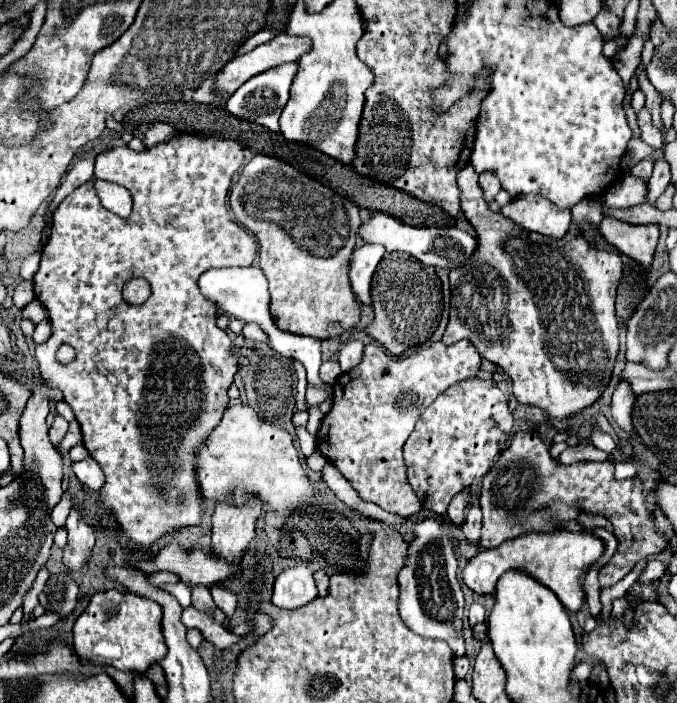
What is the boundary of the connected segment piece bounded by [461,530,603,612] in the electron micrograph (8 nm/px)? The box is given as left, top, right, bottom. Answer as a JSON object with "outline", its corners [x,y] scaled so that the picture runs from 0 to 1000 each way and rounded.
{"outline":[[[823,754],[814,760],[784,757],[767,765],[758,765],[752,771],[743,771],[740,777],[728,782],[705,785],[699,794],[693,794],[690,805],[684,808],[681,825],[702,845],[728,848],[737,822],[749,811],[770,811],[775,817],[784,817],[784,822],[790,822],[802,834],[808,834],[838,868],[852,871],[864,859],[861,839],[855,834],[861,808],[870,808],[888,788],[891,788],[891,771],[870,757],[840,757],[840,754]]]}

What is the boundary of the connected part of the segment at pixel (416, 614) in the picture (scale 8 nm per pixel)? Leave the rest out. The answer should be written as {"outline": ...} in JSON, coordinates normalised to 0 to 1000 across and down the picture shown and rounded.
{"outline":[[[631,734],[625,740],[619,740],[613,745],[613,751],[607,754],[610,768],[604,771],[604,782],[601,782],[601,802],[589,811],[589,871],[592,879],[598,882],[598,888],[619,905],[625,908],[645,908],[645,910],[657,910],[672,933],[684,933],[687,930],[687,913],[684,913],[684,842],[681,842],[681,831],[678,831],[678,799],[672,791],[672,774],[666,768],[666,760],[660,757],[660,751],[651,748],[651,740],[645,734]]]}

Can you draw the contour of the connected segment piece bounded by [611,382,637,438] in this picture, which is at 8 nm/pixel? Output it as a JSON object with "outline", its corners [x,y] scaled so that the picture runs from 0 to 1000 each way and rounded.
{"outline":[[[917,543],[905,560],[905,572],[903,572],[903,586],[905,595],[911,597],[911,603],[926,612],[935,623],[941,623],[935,603],[932,603],[932,583],[935,583],[935,572],[938,572],[938,560],[932,558],[926,543]]]}

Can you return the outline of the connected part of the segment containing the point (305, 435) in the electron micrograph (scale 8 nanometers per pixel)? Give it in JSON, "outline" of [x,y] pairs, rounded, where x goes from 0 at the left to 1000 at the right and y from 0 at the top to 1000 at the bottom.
{"outline":[[[442,609],[442,612],[439,612],[439,620],[442,620],[442,629],[445,629],[445,643],[448,643],[451,649],[459,649],[462,640],[465,640],[465,626],[462,626],[462,620],[459,620],[451,609]]]}

